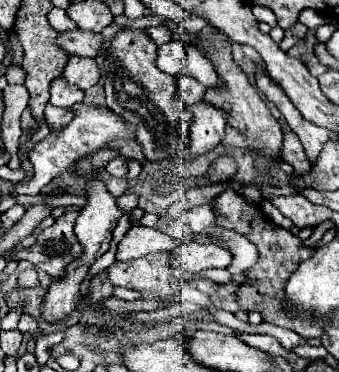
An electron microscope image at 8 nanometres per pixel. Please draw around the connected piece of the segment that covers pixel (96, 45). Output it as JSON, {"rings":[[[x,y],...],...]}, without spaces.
{"rings":[[[74,30],[74,32],[60,32],[56,42],[58,42],[58,46],[62,46],[68,54],[86,56],[86,58],[96,58],[96,54],[100,54],[100,50],[102,50],[104,38],[102,38],[102,34],[96,34],[96,32]]]}

